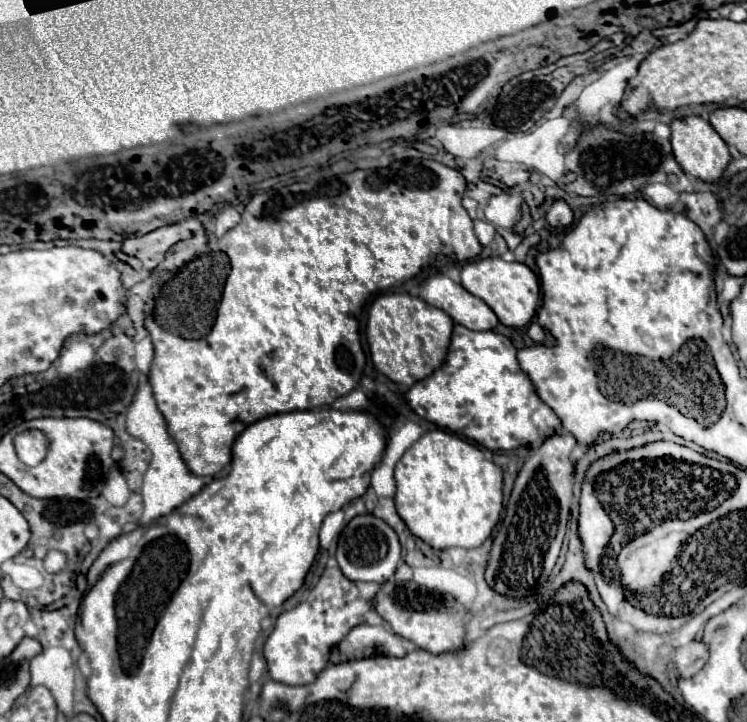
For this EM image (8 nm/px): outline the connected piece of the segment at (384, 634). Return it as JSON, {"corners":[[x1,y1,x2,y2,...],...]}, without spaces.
{"corners":[[355,626,331,652,331,662,339,664,345,660,367,658,373,654,387,656,403,656,407,650,403,648,401,636,395,634,389,626]]}

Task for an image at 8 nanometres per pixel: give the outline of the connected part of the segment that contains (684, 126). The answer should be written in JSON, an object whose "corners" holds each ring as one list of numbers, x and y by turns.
{"corners":[[687,116,681,120,673,120,671,122,671,146,673,146,673,154,675,154,675,160,679,162,679,166,693,178,699,178,709,184,721,180,725,168,731,162,727,144,711,128,711,124,705,122,701,116]]}

